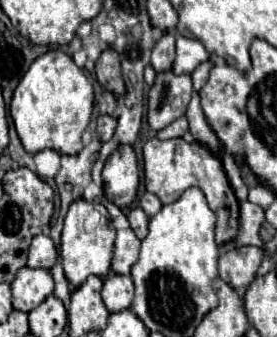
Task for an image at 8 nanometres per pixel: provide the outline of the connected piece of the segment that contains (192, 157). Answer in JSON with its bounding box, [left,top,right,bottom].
[143,137,239,245]

